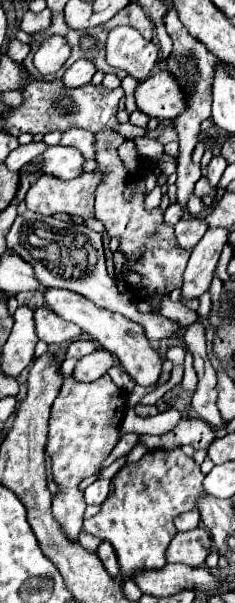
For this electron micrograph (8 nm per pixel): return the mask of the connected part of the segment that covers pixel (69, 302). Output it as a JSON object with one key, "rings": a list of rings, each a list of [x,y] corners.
{"rings":[[[49,289],[45,293],[45,301],[47,301],[47,307],[51,307],[57,315],[61,315],[63,319],[85,329],[95,341],[99,341],[109,353],[113,353],[117,357],[117,361],[121,363],[121,367],[137,381],[137,385],[143,385],[143,387],[157,385],[163,359],[161,359],[159,351],[145,337],[145,331],[139,323],[125,319],[121,313],[101,309],[95,303],[91,303],[89,299],[85,299],[83,295],[77,295],[73,291],[65,291],[65,289]]]}

